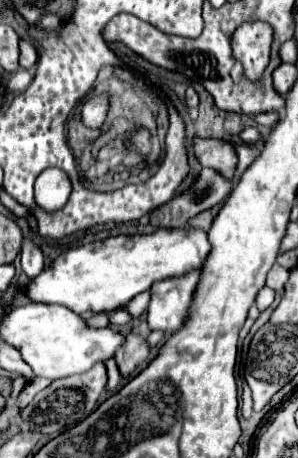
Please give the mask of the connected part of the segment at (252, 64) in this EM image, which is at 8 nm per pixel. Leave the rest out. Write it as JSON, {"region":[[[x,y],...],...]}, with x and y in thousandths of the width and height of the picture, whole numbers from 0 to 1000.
{"region":[[[826,48],[785,70],[775,87],[782,122],[812,135],[819,162],[859,179],[906,131],[913,61],[886,48]]]}

